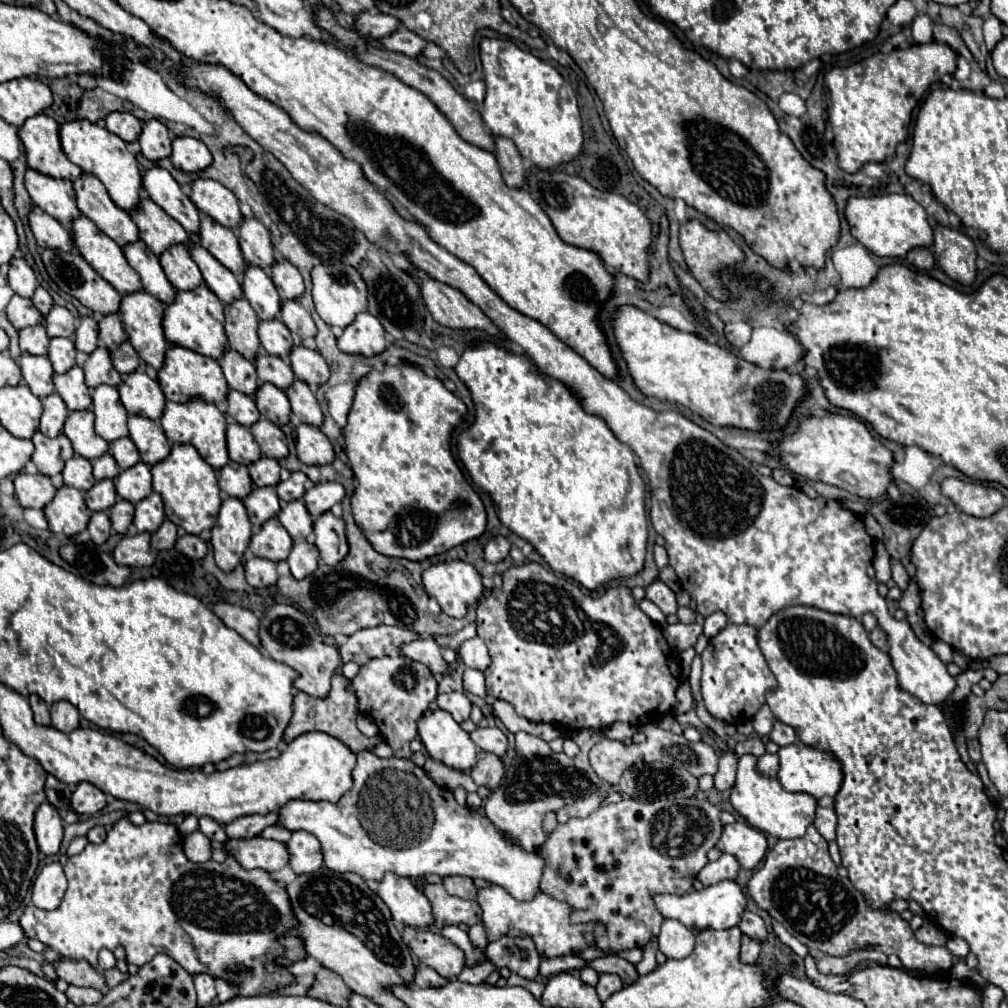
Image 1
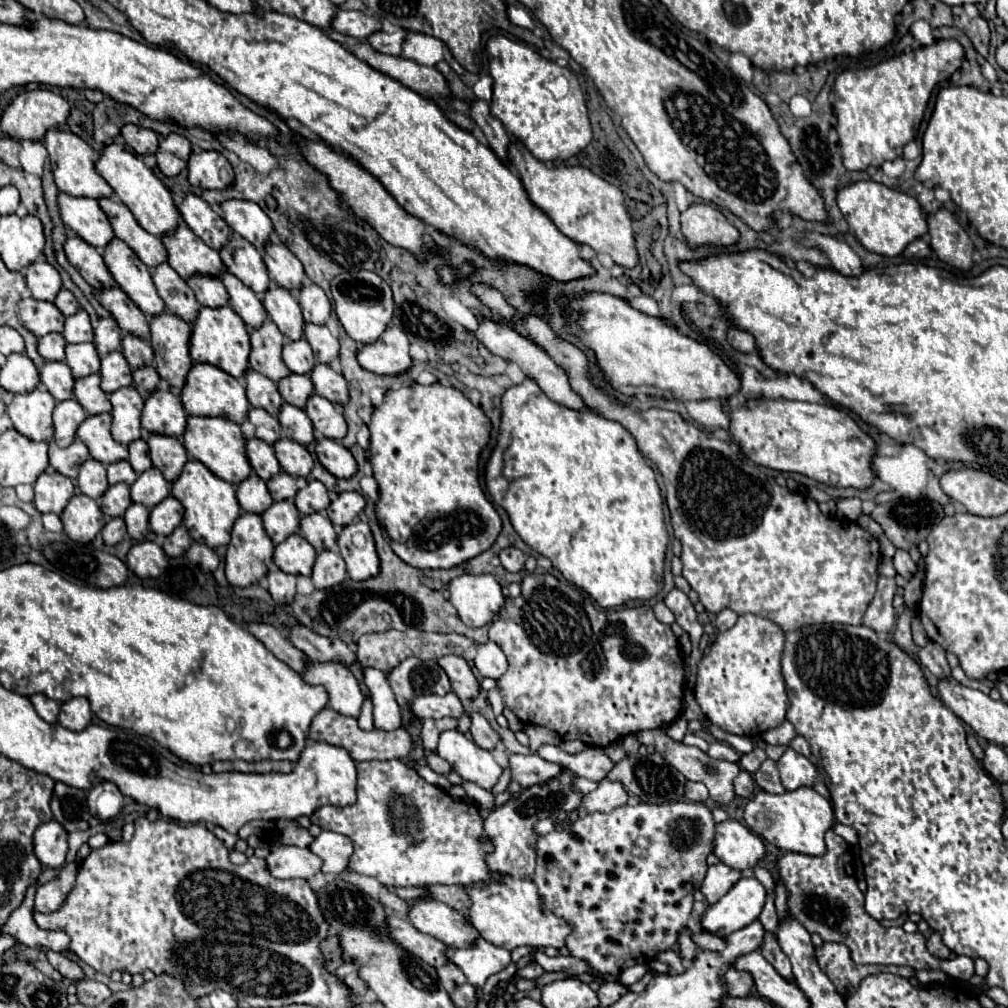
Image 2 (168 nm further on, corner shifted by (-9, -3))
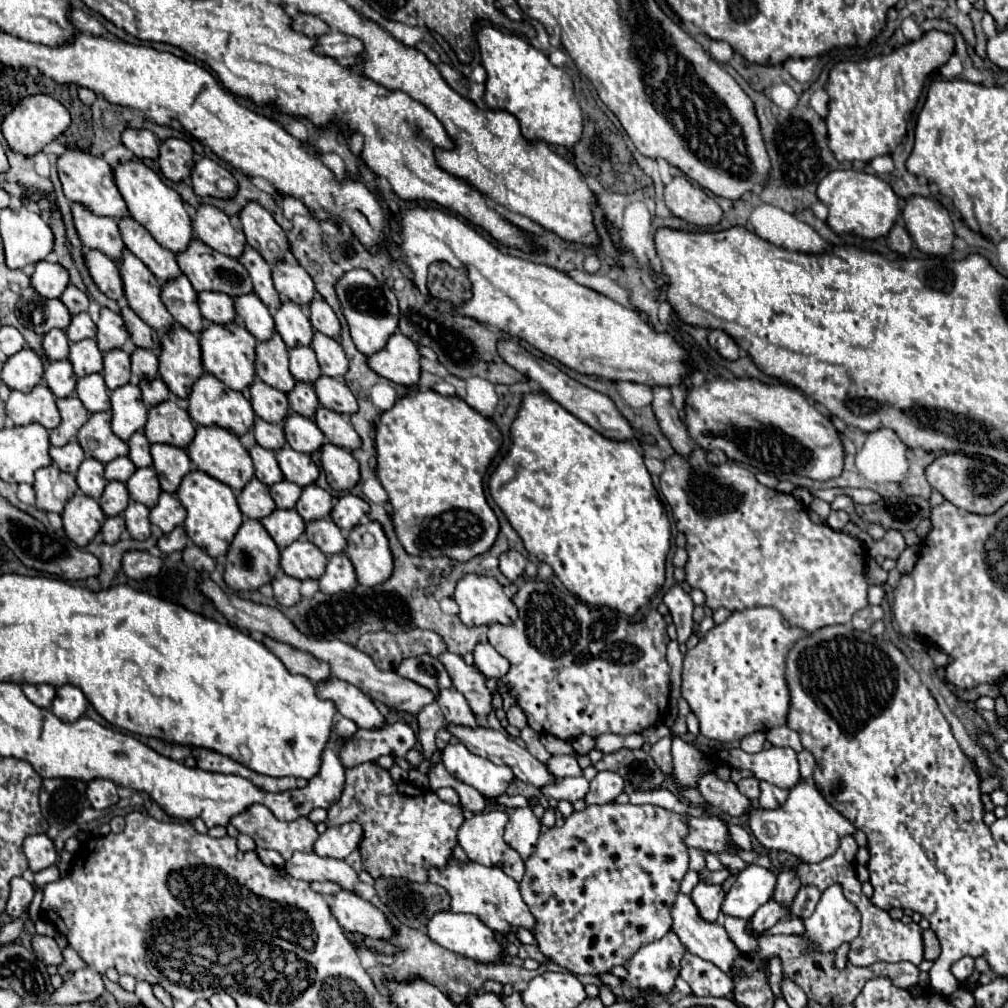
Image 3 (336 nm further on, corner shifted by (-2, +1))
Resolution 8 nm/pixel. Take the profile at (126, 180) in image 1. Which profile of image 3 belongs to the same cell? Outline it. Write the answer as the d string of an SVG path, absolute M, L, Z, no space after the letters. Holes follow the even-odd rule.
M137 159L119 163L117 167L113 167L113 173L115 173L117 189L127 203L129 215L137 223L141 223L161 247L165 247L173 253L183 251L189 245L189 241L193 239L191 217L187 215L187 211L183 207L183 199L171 187L167 187L155 171L151 171L147 165L143 165Z

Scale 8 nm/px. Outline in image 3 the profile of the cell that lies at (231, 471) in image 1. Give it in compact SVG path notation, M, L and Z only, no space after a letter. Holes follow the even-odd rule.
M255 477L239 491L237 503L241 513L251 519L263 519L275 509L275 503L269 495L269 487L265 487L265 483Z

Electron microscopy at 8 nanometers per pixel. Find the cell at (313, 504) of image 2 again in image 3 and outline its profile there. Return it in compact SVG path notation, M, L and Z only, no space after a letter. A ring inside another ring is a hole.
M307 485L303 487L303 493L297 501L297 507L295 511L305 519L305 521L315 521L315 519L321 519L325 517L329 511L331 511L333 503L331 503L331 495L321 489L319 485Z

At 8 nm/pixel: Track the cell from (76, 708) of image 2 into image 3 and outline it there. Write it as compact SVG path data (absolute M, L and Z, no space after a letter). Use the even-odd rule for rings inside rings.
M63 685L57 689L55 701L51 705L53 715L57 715L61 721L77 721L79 717L85 715L87 709L87 699L79 687L73 685Z

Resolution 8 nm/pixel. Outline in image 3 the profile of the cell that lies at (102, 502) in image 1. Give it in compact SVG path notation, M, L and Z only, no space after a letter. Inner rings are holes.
M109 481L101 499L99 499L99 505L103 509L105 515L121 515L125 511L125 507L129 505L129 493L127 493L127 487L125 483L121 481Z

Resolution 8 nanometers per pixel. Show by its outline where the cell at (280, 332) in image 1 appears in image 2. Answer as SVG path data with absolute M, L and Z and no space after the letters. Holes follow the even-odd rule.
M306 339L286 341L286 343L284 343L282 357L284 357L286 367L288 367L292 373L298 373L298 375L308 375L308 373L314 369L314 365L316 365L312 347L308 345Z

